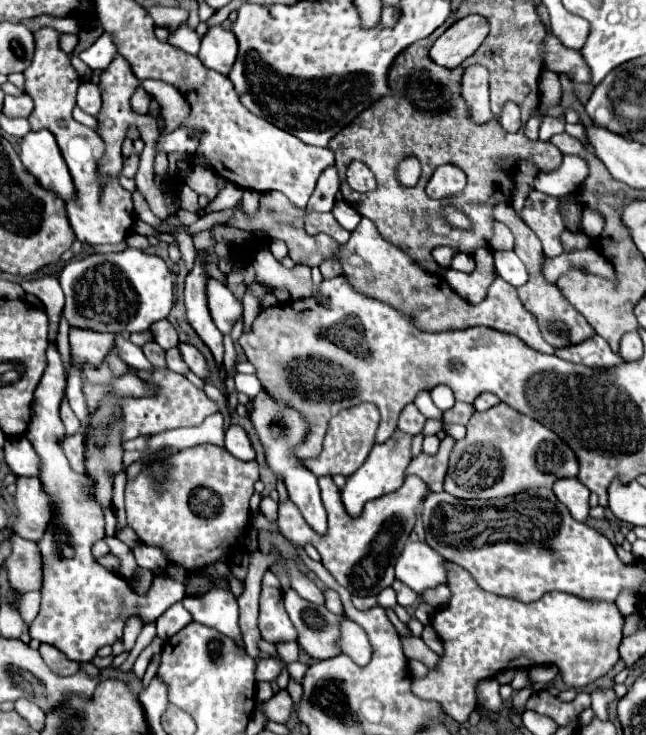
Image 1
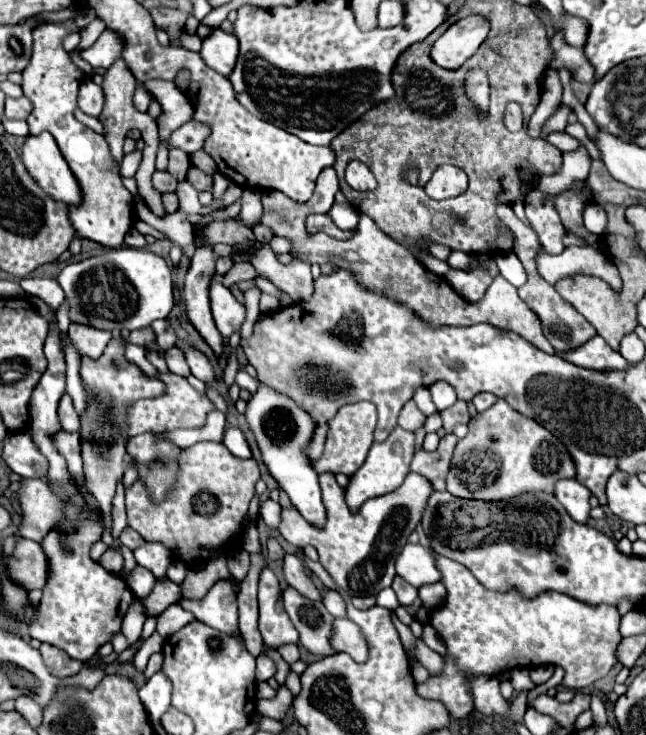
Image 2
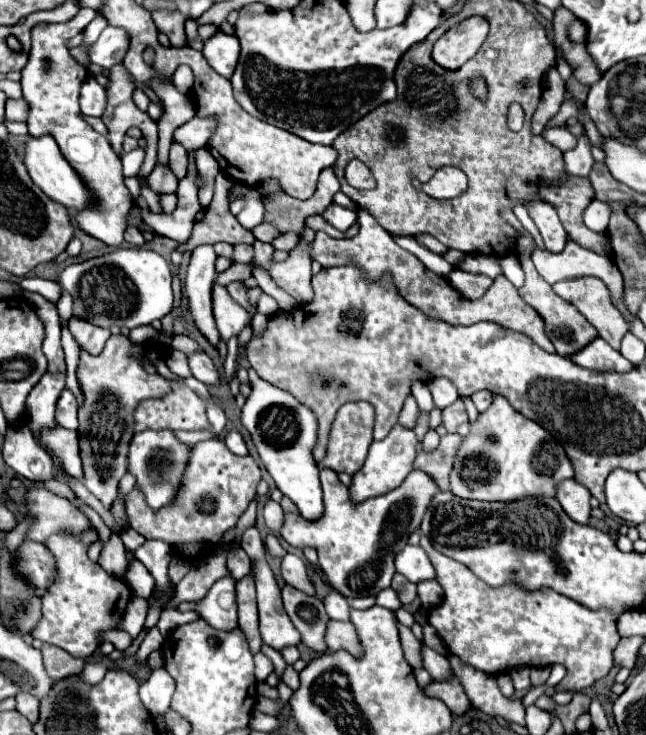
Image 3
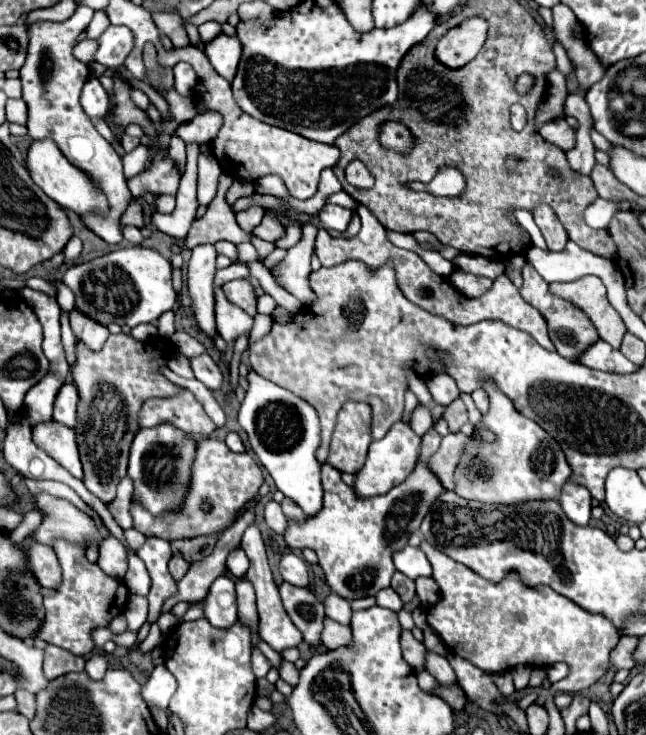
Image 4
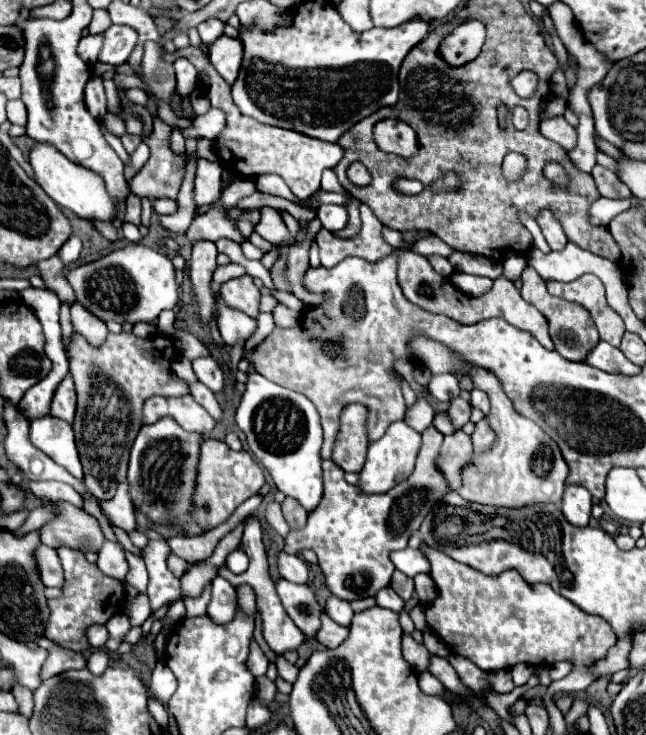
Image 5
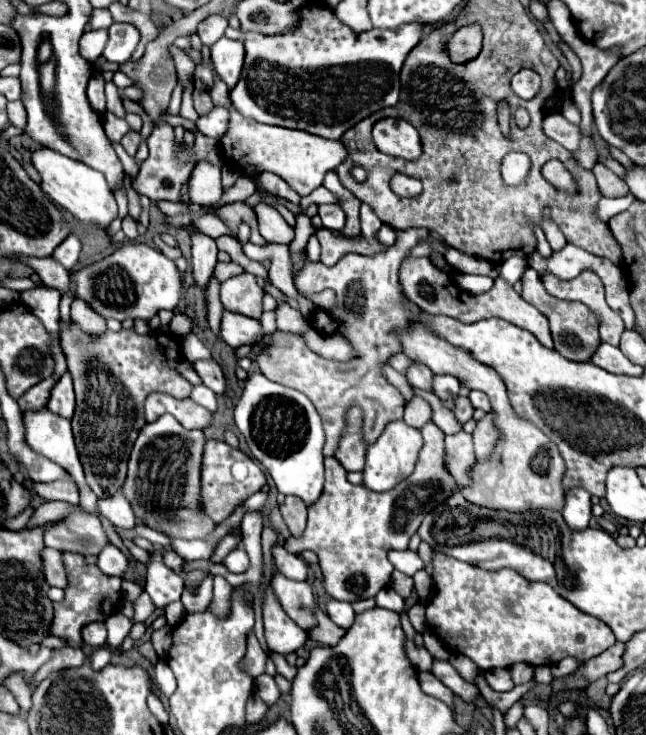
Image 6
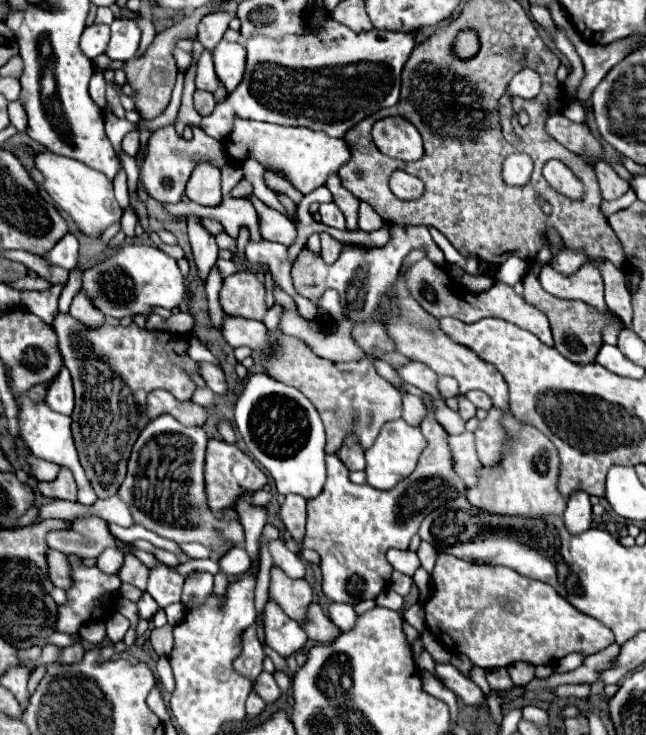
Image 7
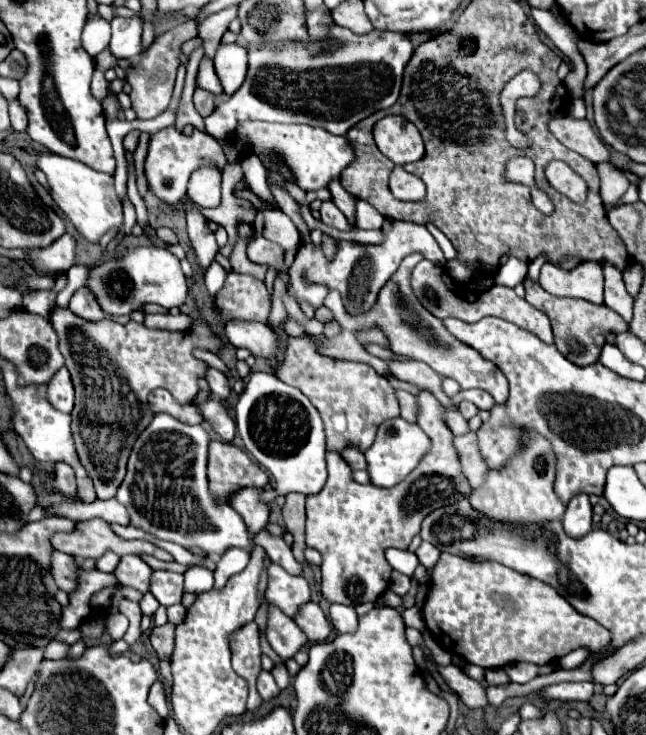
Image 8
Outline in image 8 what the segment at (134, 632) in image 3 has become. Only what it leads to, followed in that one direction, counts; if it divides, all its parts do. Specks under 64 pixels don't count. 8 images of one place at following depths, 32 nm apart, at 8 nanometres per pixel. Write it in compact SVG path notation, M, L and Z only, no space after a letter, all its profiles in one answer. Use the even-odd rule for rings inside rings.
M148 592L148 594L144 594L144 598L140 600L140 608L142 608L142 614L148 614L148 616L152 616L154 612L156 612L156 608L158 608L160 604L158 604L158 600Z

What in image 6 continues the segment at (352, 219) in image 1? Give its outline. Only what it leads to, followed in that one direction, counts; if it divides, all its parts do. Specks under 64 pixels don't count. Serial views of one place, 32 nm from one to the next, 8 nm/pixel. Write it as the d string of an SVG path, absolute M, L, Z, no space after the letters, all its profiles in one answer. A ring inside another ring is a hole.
M322 204L320 218L322 218L322 225L329 230L341 231L346 223L345 213L338 204Z

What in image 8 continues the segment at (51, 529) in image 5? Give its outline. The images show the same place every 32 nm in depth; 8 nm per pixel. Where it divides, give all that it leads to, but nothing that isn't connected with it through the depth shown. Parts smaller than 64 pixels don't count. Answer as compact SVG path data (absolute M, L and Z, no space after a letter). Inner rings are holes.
M100 518L90 522L78 522L76 532L72 534L54 534L52 546L58 548L60 552L72 554L78 560L84 560L88 556L100 558L106 552L114 552L118 556L150 554L158 560L166 560L166 562L174 560L166 550L158 548L148 540L126 540L114 534L112 526Z

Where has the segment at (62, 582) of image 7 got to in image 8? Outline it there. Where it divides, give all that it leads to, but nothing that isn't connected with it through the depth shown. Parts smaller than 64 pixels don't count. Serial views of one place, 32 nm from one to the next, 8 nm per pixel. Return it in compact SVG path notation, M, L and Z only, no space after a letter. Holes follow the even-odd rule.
M54 552L52 554L52 574L54 580L58 584L60 590L64 592L74 592L76 584L78 584L78 570L80 566L76 564L76 560L64 552Z

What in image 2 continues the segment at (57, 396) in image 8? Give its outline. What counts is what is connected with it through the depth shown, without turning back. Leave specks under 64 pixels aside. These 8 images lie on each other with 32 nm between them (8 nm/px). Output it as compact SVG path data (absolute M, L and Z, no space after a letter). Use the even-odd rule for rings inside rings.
M64 394L60 404L58 404L58 420L60 420L62 428L68 432L76 432L80 428L80 420L78 420L78 414L74 410L70 394Z

